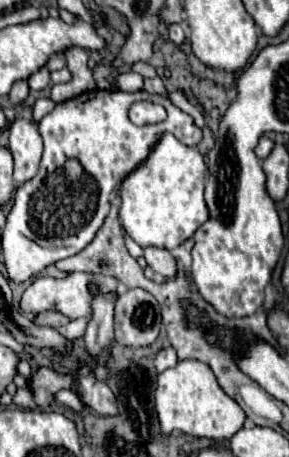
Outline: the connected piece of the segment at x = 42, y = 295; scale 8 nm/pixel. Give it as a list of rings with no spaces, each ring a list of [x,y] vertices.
[[[74,272],[74,274],[70,274],[68,278],[62,278],[62,280],[40,276],[24,290],[24,296],[20,300],[20,310],[26,312],[26,314],[40,314],[40,312],[46,312],[46,310],[54,310],[54,312],[64,314],[70,320],[90,316],[90,294],[86,290],[88,282],[96,282],[98,288],[104,290],[104,292],[116,292],[116,288],[118,288],[118,280],[114,280],[112,276],[106,276],[106,274]]]

